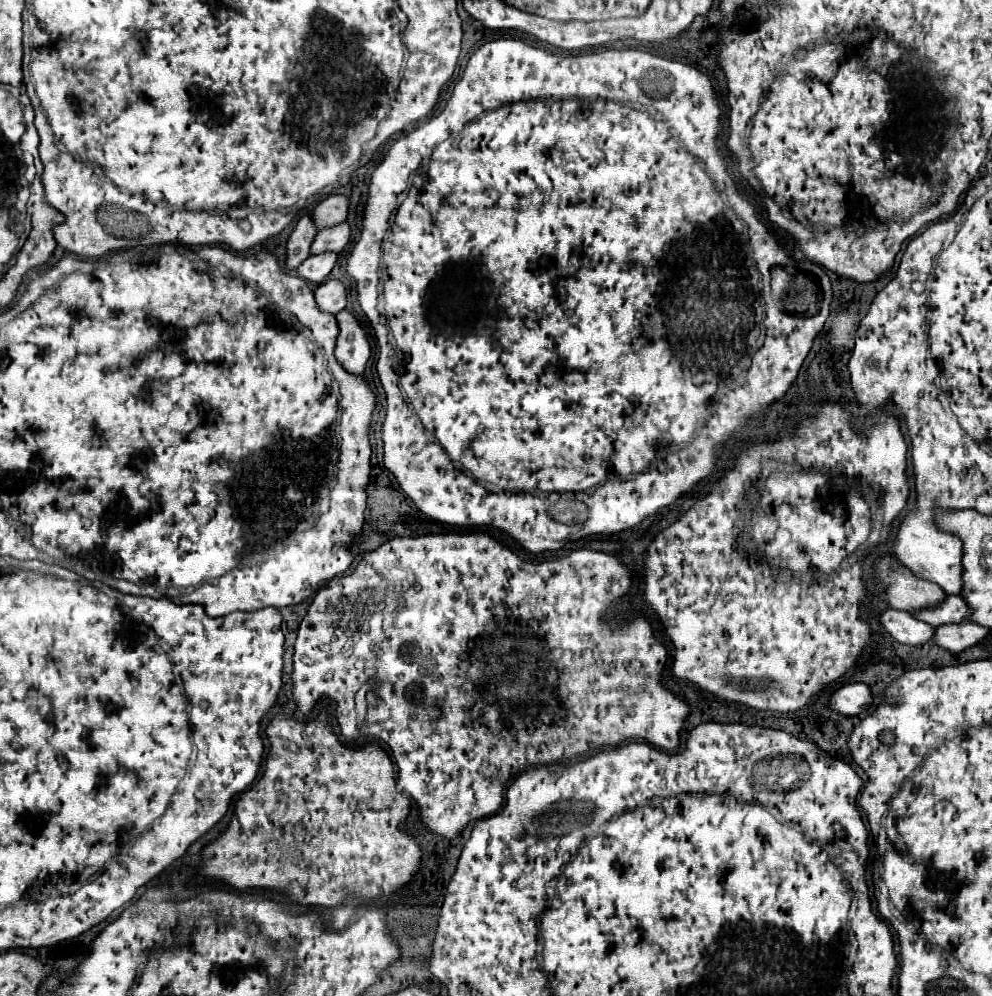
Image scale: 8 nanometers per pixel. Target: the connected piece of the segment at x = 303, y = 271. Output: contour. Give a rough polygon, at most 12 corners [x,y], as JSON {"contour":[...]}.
{"contour":[[339,254],[309,256],[295,272],[321,284],[331,274]]}

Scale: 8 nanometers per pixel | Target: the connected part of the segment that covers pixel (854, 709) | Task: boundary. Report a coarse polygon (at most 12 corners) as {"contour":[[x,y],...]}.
{"contour":[[847,684],[831,696],[829,706],[857,716],[873,704],[867,684]]}

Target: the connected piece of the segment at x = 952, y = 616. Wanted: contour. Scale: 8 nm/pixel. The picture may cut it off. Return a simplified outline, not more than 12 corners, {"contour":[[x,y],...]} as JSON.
{"contour":[[947,596],[939,610],[915,618],[943,624],[971,620],[971,606],[963,596]]}

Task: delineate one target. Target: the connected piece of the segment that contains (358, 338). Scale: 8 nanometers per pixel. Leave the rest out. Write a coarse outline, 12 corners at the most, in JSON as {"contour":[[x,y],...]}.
{"contour":[[347,310],[337,314],[335,356],[363,374],[371,354],[367,334]]}

